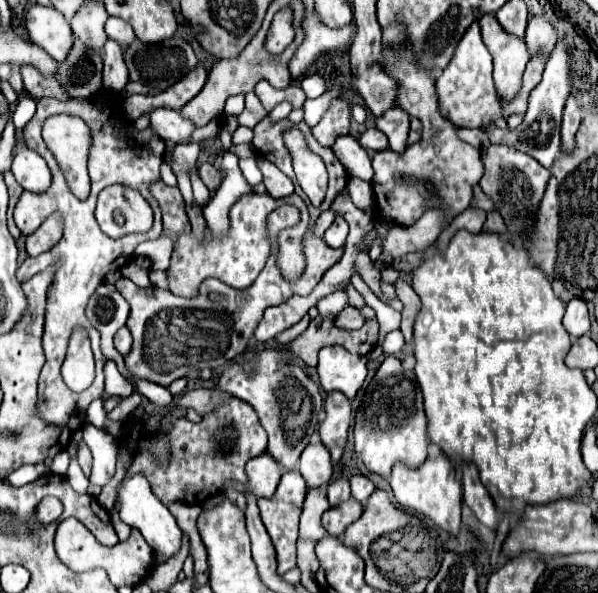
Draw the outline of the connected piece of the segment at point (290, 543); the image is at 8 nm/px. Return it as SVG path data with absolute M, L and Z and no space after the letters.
M288 471L282 475L280 485L276 489L276 493L272 497L260 497L258 499L258 507L260 507L260 515L262 521L266 525L266 531L274 543L276 549L276 561L278 561L278 573L284 575L288 569L296 567L296 537L298 537L298 521L300 521L300 513L302 513L302 505L304 505L304 497L306 497L306 483L302 479L302 475L298 471Z

